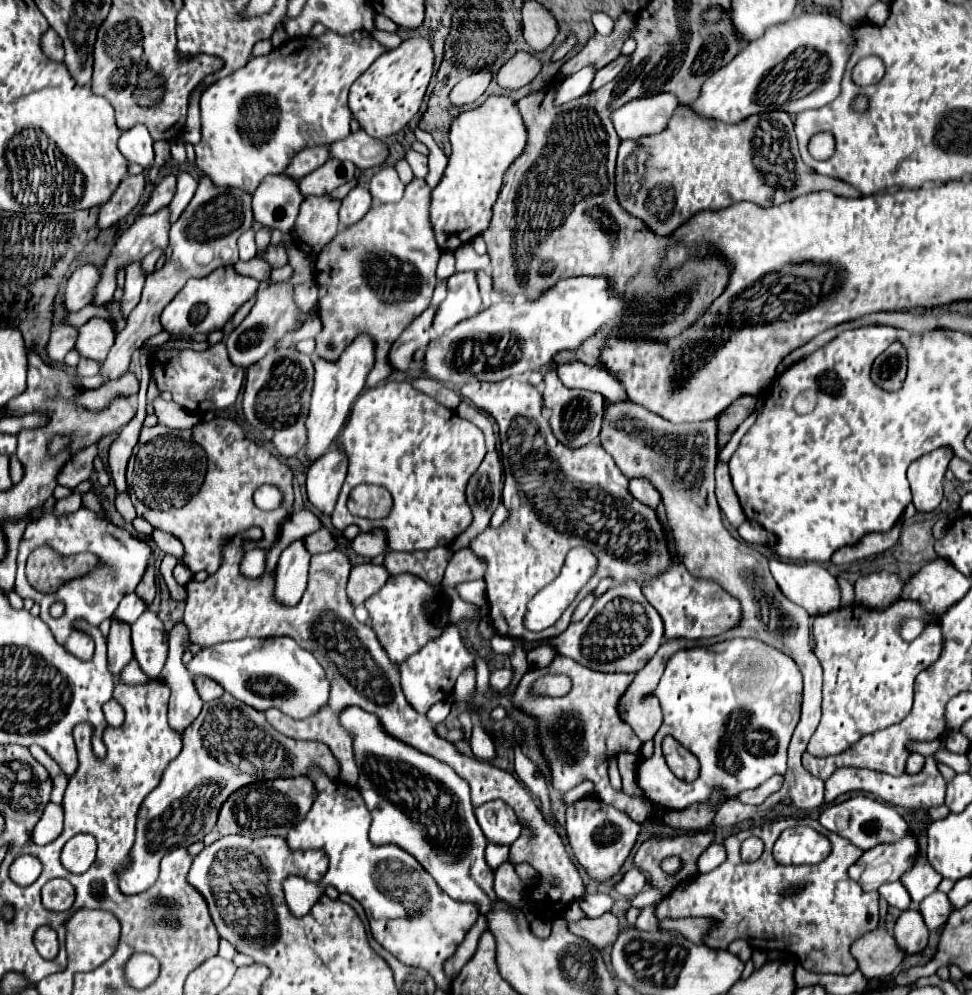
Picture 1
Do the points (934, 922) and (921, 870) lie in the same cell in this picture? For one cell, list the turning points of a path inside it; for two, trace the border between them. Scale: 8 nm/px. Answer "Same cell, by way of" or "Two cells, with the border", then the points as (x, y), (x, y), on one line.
Two cells, with the border (917, 906), (927, 896), (930, 896), (931, 894), (933, 894), (933, 892), (936, 892), (938, 889)

